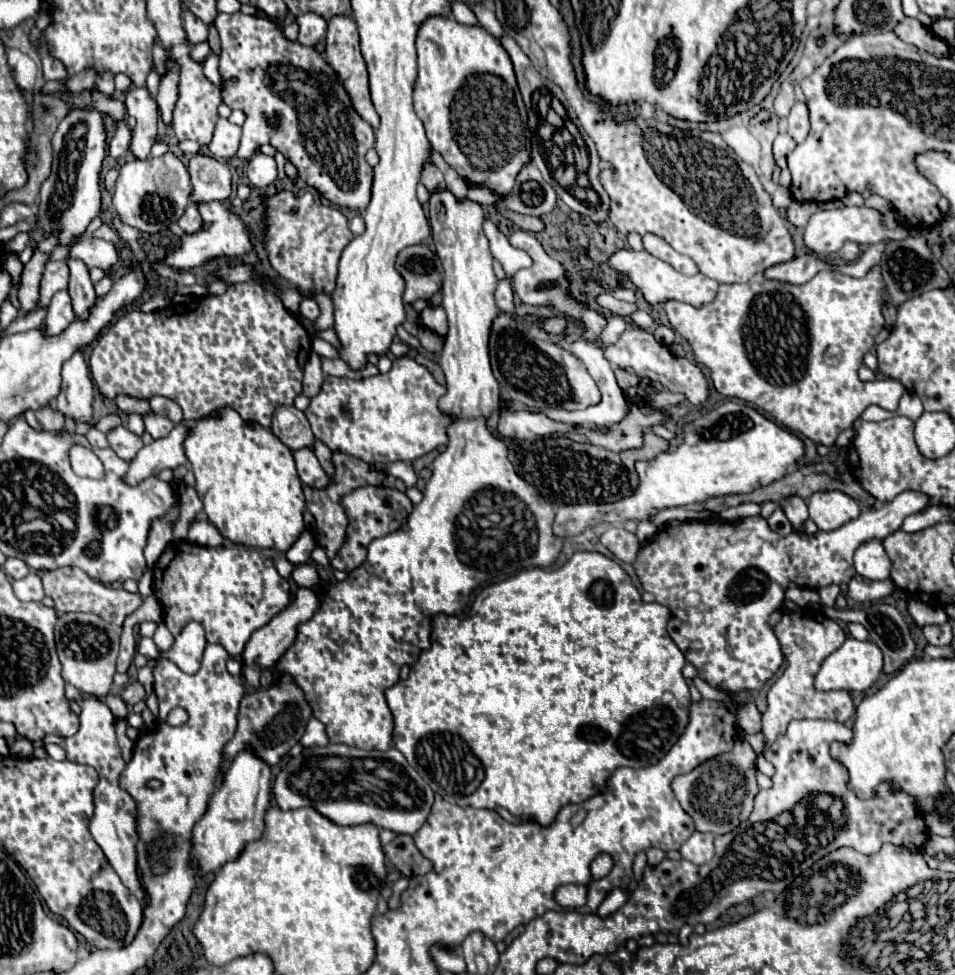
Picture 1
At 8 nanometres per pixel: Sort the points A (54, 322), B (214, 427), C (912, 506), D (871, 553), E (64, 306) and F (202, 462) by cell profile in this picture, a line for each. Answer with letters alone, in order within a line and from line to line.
A E
B F
C
D

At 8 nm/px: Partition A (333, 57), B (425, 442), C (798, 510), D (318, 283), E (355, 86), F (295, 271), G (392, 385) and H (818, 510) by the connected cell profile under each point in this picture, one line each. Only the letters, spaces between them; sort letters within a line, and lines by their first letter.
A E
B G
C
D F
H

